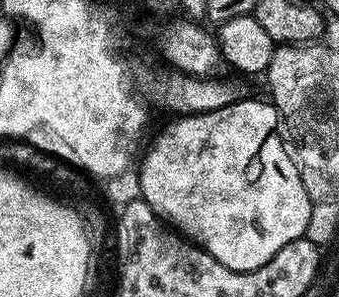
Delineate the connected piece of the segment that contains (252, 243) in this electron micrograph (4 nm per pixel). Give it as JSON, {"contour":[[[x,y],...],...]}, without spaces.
{"contour":[[[240,100],[231,106],[217,108],[213,112],[179,116],[171,121],[175,122],[169,123],[156,136],[155,143],[147,150],[147,155],[145,155],[145,150],[145,153],[142,155],[142,158],[144,157],[143,167],[139,166],[137,170],[143,201],[149,204],[149,208],[157,217],[162,218],[166,225],[174,228],[184,238],[194,242],[196,246],[202,246],[218,262],[225,264],[225,268],[233,268],[237,272],[249,272],[269,264],[269,260],[273,260],[273,256],[277,256],[277,252],[281,252],[281,248],[285,248],[285,244],[289,244],[293,240],[306,235],[313,199],[305,192],[305,184],[297,172],[295,161],[291,159],[288,147],[285,145],[284,135],[280,133],[279,113],[276,112],[274,105],[270,101],[246,102],[246,100]]]}

